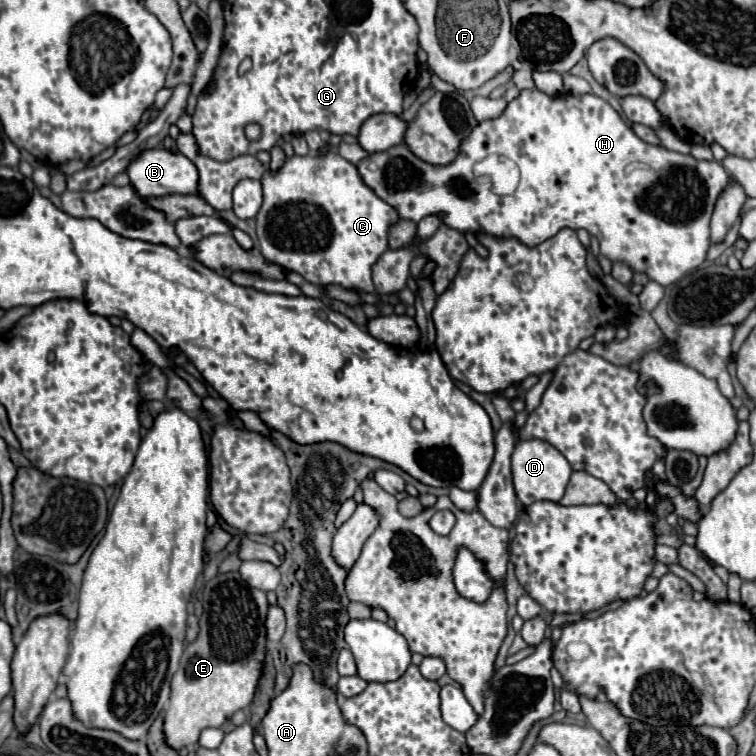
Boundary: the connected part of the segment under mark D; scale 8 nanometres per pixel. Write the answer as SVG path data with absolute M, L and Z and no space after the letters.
M541 439L517 441L511 459L513 459L511 461L513 463L513 485L515 485L515 493L517 493L517 499L521 501L521 505L529 507L537 501L557 503L563 497L573 471L569 467L567 459L555 447L551 447L549 443L545 443Z

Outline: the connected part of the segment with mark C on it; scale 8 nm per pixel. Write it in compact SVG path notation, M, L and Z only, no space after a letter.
M335 149L327 151L325 155L319 155L319 153L317 155L305 155L305 157L293 155L293 157L285 159L285 163L277 171L267 169L265 175L261 177L261 185L263 185L263 205L261 205L261 209L257 213L257 239L259 239L259 251L261 251L261 255L267 261L277 263L277 265L281 265L281 267L285 267L289 271L299 273L309 283L315 283L315 285L341 285L345 289L361 289L365 293L373 291L371 265L387 249L387 229L399 217L397 217L397 213L395 213L393 207L389 207L385 201L381 201L379 197L375 197L375 193L371 193L371 189L367 189L367 185L363 185L363 181L359 181L359 173L357 173L357 169L355 169L353 163L345 161L343 157L339 157L339 153L335 153Z

